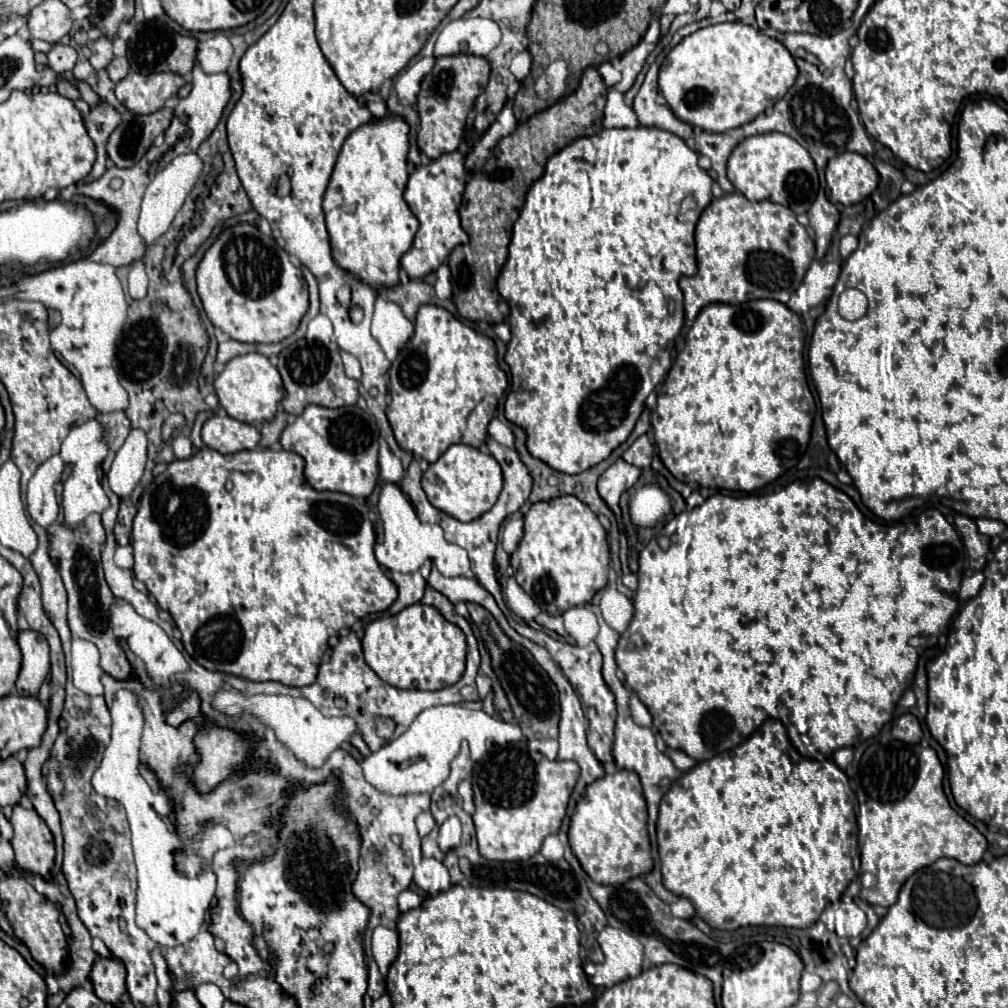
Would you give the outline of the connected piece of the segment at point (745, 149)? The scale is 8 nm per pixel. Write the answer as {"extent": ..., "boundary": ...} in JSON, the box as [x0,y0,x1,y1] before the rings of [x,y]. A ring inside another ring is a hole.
{"extent":[727,133,819,215],"boundary":[[[783,133],[753,135],[741,141],[727,161],[727,177],[749,201],[769,199],[789,207],[795,215],[807,213],[819,191],[819,177],[809,151]]]}

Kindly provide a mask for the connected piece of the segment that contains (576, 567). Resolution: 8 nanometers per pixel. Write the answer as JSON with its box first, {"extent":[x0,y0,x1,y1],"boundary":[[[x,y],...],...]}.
{"extent":[511,495,607,615],"boundary":[[[565,495],[549,503],[533,503],[525,515],[525,535],[511,555],[511,567],[521,589],[549,615],[589,603],[607,585],[607,531],[597,515],[577,497]]]}

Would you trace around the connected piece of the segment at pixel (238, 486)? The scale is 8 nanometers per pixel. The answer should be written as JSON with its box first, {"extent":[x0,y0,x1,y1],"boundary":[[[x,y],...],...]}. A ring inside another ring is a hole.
{"extent":[131,447,397,687],"boundary":[[[203,447],[199,449],[193,457],[189,459],[175,459],[173,463],[167,465],[167,469],[157,475],[143,491],[141,499],[139,499],[139,505],[137,505],[137,515],[135,515],[135,521],[133,521],[133,535],[131,535],[131,545],[133,545],[133,551],[135,551],[135,565],[133,565],[133,575],[135,579],[139,579],[141,583],[147,585],[149,593],[155,597],[157,605],[165,611],[169,611],[175,619],[175,625],[177,629],[181,631],[181,641],[183,641],[183,647],[185,651],[205,669],[209,671],[221,671],[221,673],[229,673],[229,675],[237,675],[237,677],[243,677],[243,679],[249,679],[249,681],[277,681],[277,683],[283,683],[283,685],[291,685],[291,687],[303,687],[303,685],[311,685],[315,679],[317,679],[317,671],[319,671],[319,665],[321,665],[321,657],[323,653],[327,651],[329,647],[329,639],[331,637],[339,637],[339,631],[341,629],[351,629],[359,619],[363,619],[365,615],[369,613],[383,613],[391,607],[391,603],[397,599],[397,585],[385,575],[385,571],[381,569],[381,565],[377,563],[375,559],[375,553],[373,553],[373,545],[375,545],[375,525],[371,521],[371,515],[369,515],[369,507],[361,501],[357,501],[355,497],[351,495],[345,495],[345,493],[333,493],[333,491],[325,491],[325,493],[319,493],[315,491],[311,485],[307,487],[305,483],[305,475],[303,475],[303,469],[305,469],[305,461],[301,455],[297,453],[291,453],[291,451],[271,451],[271,449],[255,449],[255,451],[239,451],[239,453],[231,453],[231,455],[221,455],[219,451],[211,449],[211,447]],[[227,481],[233,483],[231,489],[227,489]]]}

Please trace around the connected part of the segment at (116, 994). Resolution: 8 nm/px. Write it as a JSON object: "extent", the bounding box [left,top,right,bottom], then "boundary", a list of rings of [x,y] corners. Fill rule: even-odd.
{"extent":[89,957,125,1003],"boundary":[[[97,957],[89,977],[97,997],[105,1003],[121,1001],[125,993],[125,965],[117,957]]]}

